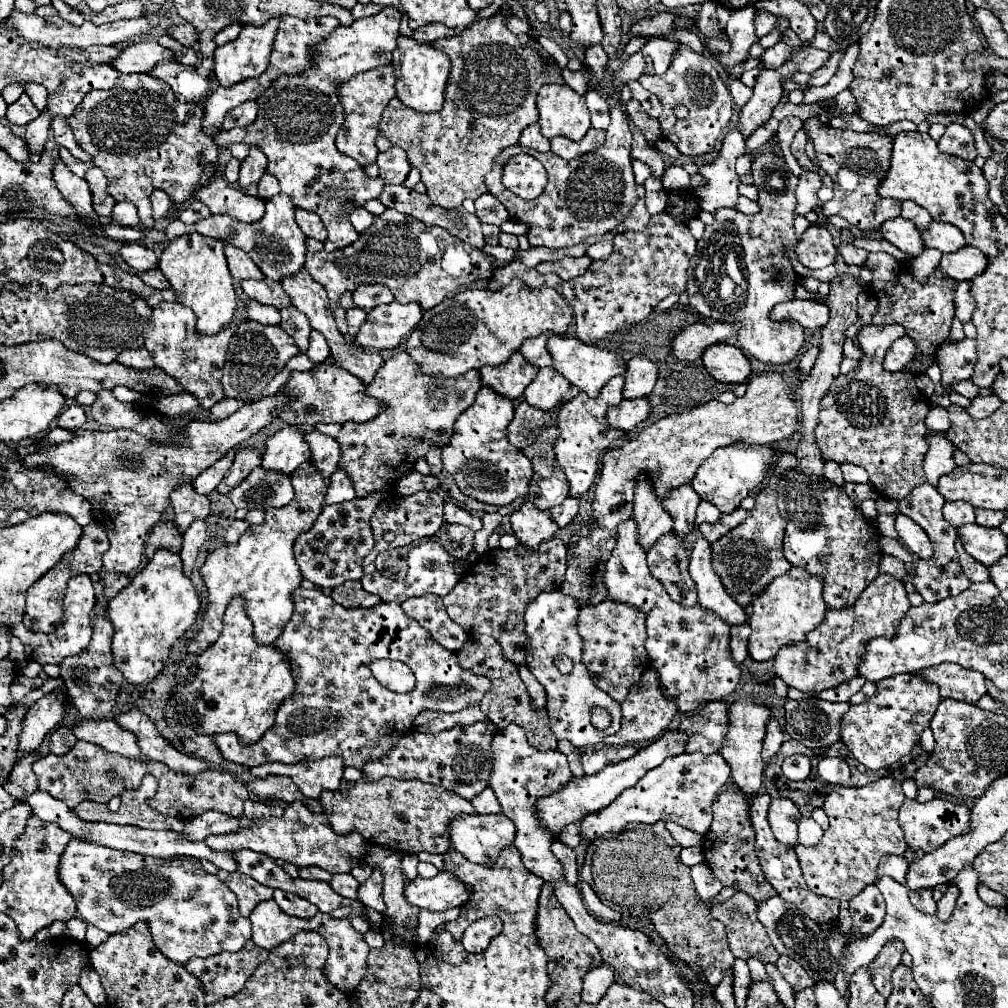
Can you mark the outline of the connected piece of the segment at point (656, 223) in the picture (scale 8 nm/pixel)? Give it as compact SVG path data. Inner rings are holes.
M666 211L652 215L646 229L640 233L624 231L624 233L614 235L614 251L606 261L594 261L594 265L590 265L590 269L584 275L562 283L562 297L574 311L576 337L586 343L600 341L608 335L614 335L646 319L656 309L656 305L670 293L682 293L688 281L688 273L686 273L688 261L694 255L694 251L696 251L696 239L690 235L686 223L676 221Z

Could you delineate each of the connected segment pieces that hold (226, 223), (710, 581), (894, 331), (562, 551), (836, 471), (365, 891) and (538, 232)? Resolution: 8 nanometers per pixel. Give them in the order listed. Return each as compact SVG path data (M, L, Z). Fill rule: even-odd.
M278 193L270 199L266 199L266 213L256 223L240 223L230 215L210 215L196 223L196 231L206 237L224 239L224 241L244 249L250 255L250 259L254 259L254 263L264 271L264 275L274 281L280 281L282 277L298 273L304 265L304 255L306 255L304 239L306 237L300 231L300 227L296 225L294 205L292 205L290 197L286 197L284 193Z
M698 539L690 555L690 577L698 587L698 603L704 609L718 613L726 623L740 625L746 621L746 613L722 585L720 575L712 567L712 555L710 543L706 539Z
M866 325L862 327L858 341L864 351L864 345L892 345L898 337L902 337L902 325Z
M552 537L542 541L538 549L518 545L514 549L490 549L482 553L456 587L444 597L450 619L460 623L468 633L494 637L506 651L506 657L512 663L522 665L526 655L524 609L540 591L560 589L568 567L566 551L568 549L562 539Z
M826 461L824 464L824 476L826 479L835 482L838 485L844 484L844 479L839 465L834 461Z
M374 867L370 879L366 879L358 889L358 901L362 901L366 907L382 913L386 909L382 901L382 869Z
M610 105L610 117L612 123L606 129L606 143L586 155L566 161L554 155L552 151L538 153L522 145L512 145L510 155L508 151L504 151L502 157L498 157L494 169L486 175L484 183L488 187L488 193L492 193L508 209L510 219L516 219L528 227L526 237L532 247L544 245L552 249L562 249L562 247L578 245L592 235L606 235L614 231L618 225L622 225L626 215L636 205L638 195L636 195L636 183L634 183L634 173L630 163L632 131L628 127L626 115L616 105ZM520 153L528 153L536 157L538 161L542 161L542 165L548 171L546 191L532 201L524 201L522 197L514 195L500 183L502 165L506 163L508 157Z

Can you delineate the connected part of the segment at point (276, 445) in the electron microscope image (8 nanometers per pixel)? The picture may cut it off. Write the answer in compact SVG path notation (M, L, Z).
M284 427L266 441L262 467L280 473L292 473L300 463L310 459L310 445L304 441L306 431L298 427Z

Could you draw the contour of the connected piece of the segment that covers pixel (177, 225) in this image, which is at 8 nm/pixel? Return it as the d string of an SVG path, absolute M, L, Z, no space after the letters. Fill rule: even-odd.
M174 219L174 221L170 221L170 225L166 227L166 237L168 237L168 239L174 239L174 237L178 237L178 235L186 235L186 233L192 233L192 231L194 231L194 225L186 225L186 223Z

